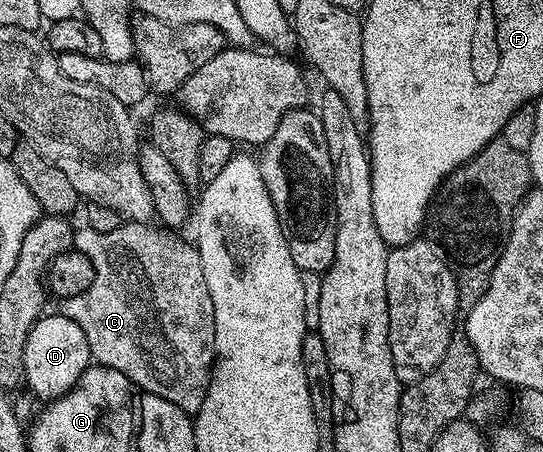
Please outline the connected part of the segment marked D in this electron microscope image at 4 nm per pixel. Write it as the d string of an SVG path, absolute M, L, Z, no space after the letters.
M44 315L34 323L26 339L24 352L24 381L44 403L55 401L57 397L72 390L76 380L88 370L92 361L92 352L86 343L86 335L82 335L82 327L78 327L74 319L55 316Z

